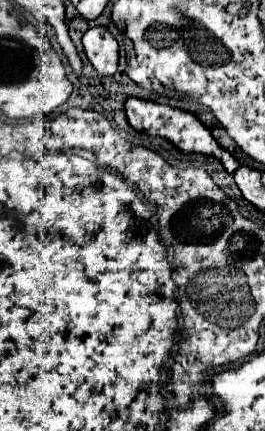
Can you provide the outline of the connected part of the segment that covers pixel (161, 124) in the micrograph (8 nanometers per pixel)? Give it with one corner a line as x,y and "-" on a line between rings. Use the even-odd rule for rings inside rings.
127,98
125,102
125,114
127,114
127,120
129,124
139,130
139,132
147,132
151,136
163,136
167,138
169,142
173,142
179,150
183,152
199,152
199,154
209,154
209,156
215,156
221,160
221,164
225,166
227,172
233,172
237,170
239,162
229,154
225,152
217,142
215,138
211,136
211,132
203,126
203,122
191,114
191,112
185,112
185,110
179,110
179,108
171,108
171,106
165,106
165,104
159,104
159,102
151,102
151,100
141,100
141,98

